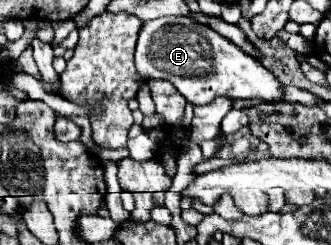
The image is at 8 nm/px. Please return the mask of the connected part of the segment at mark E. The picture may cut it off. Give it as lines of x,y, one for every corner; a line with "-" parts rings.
163,16
143,24
137,40
135,66
143,80
169,80
191,104
209,104
215,96
229,96
233,100
257,98
265,102
281,102
285,96
279,78
259,60
209,26
183,16

